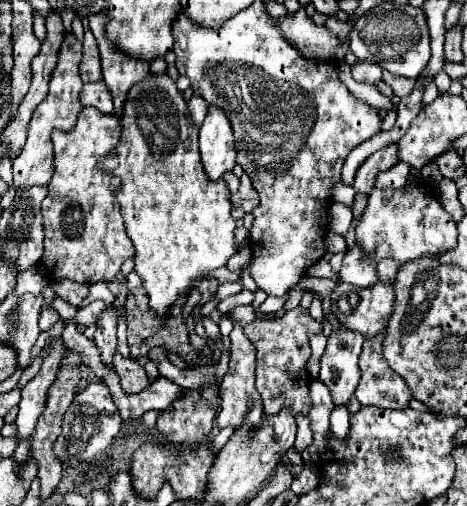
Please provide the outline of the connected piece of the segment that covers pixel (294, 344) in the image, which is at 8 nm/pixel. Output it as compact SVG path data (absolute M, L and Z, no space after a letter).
M293 308L277 320L253 320L243 330L257 350L257 390L263 398L265 414L273 416L283 406L287 406L293 416L307 416L311 410L307 380L307 360L311 358L309 334L319 334L323 326L313 320L309 312L295 312Z

